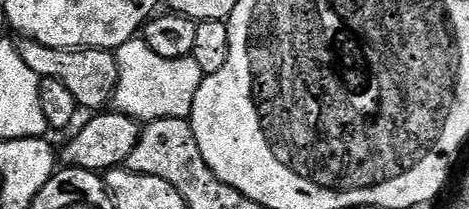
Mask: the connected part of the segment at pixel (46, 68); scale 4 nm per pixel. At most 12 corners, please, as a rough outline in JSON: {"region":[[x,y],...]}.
{"region":[[23,40],[38,78],[56,79],[83,110],[111,104],[118,59],[109,49],[53,49]]}

